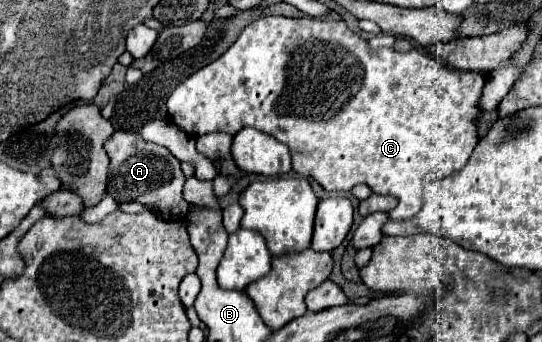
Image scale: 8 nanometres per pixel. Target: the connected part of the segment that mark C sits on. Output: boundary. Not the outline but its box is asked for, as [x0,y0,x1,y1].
[166,16,484,220]

